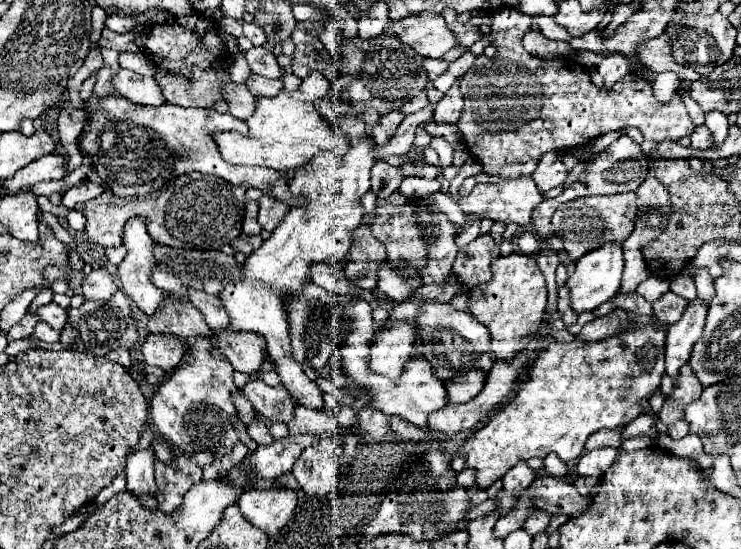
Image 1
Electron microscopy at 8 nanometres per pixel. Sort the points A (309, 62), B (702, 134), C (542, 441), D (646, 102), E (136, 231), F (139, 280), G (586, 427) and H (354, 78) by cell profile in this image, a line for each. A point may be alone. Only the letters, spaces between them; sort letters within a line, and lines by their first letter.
A H
B
C G
D
E F

